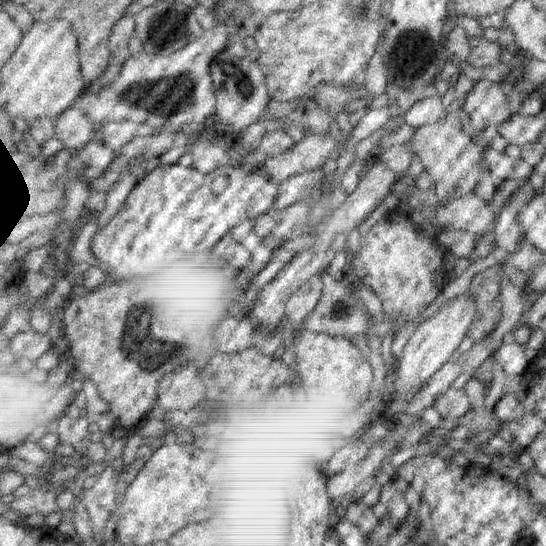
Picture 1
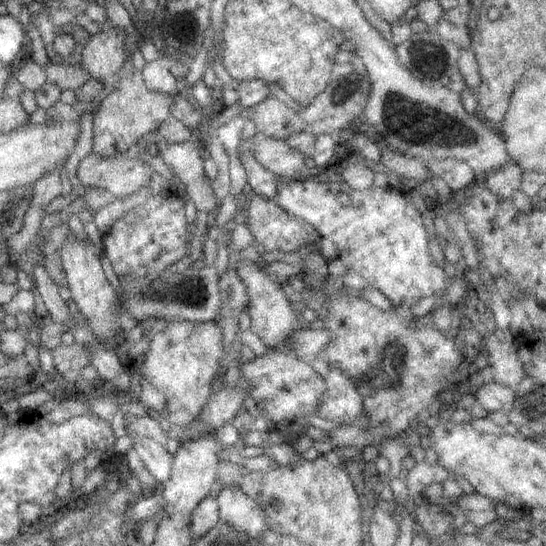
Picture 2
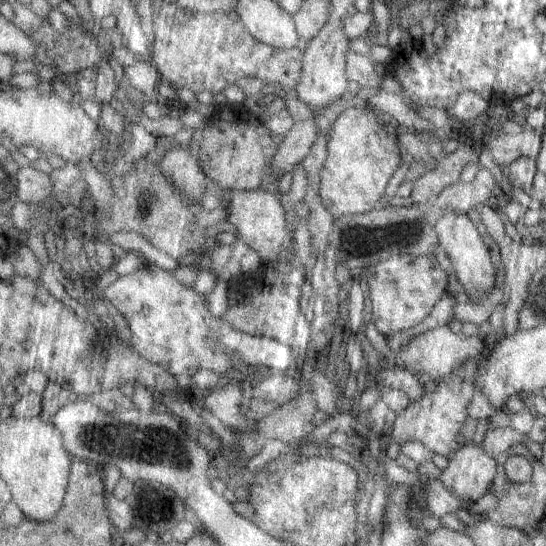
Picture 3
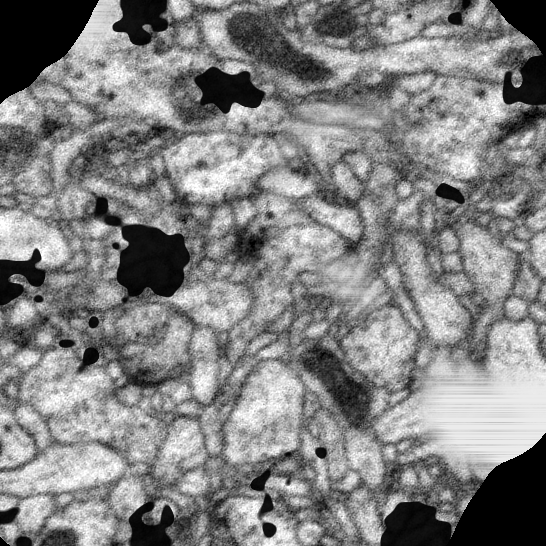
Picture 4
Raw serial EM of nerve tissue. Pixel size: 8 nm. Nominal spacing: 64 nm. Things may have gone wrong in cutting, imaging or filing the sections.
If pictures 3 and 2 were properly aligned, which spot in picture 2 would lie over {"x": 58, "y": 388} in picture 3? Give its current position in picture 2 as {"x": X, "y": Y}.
{"x": 503, "y": 192}

